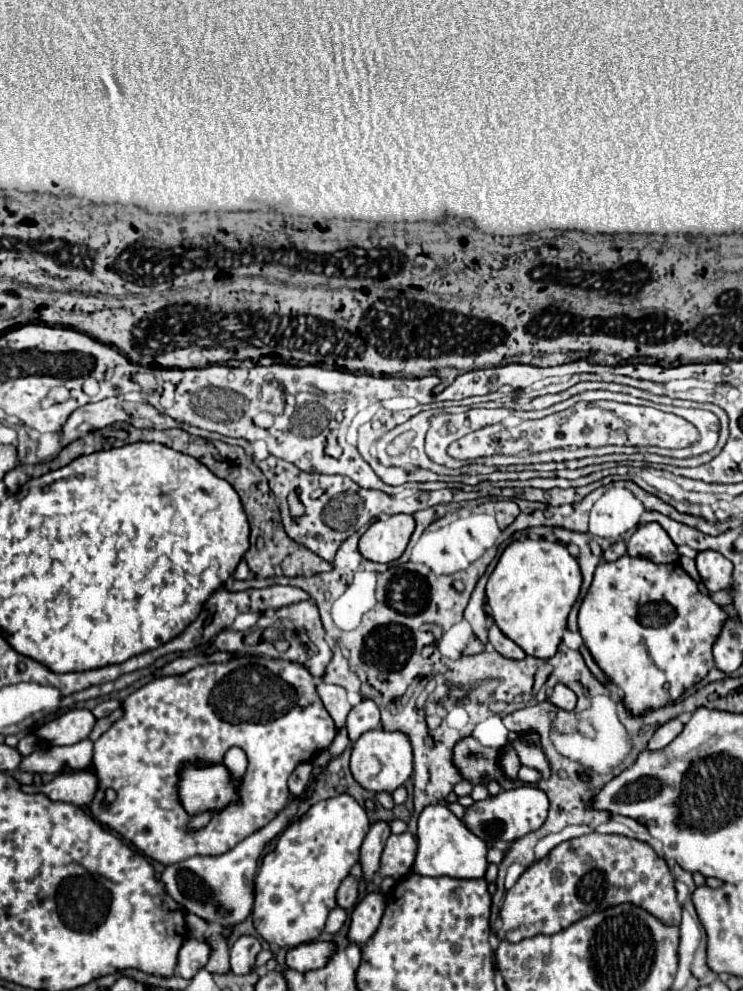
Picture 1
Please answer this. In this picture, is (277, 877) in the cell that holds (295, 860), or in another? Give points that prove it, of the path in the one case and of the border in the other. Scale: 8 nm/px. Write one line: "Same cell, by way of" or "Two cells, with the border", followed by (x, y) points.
Same cell, by way of (279, 861)

